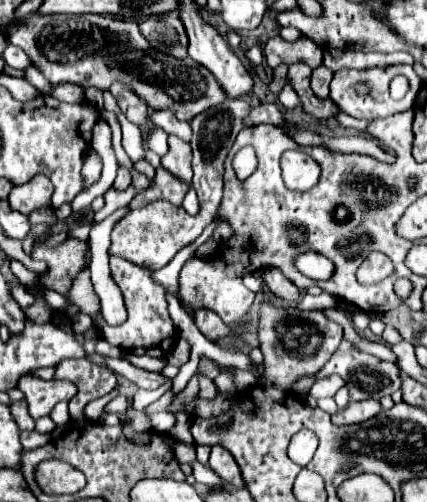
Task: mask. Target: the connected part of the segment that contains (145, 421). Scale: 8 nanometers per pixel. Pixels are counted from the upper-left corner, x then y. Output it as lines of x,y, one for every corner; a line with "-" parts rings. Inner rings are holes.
128,396
128,408
126,408
126,424
130,424
136,432
146,432
146,430
152,430
152,424
150,424
150,418
144,414
144,412
138,412
132,408
132,398

